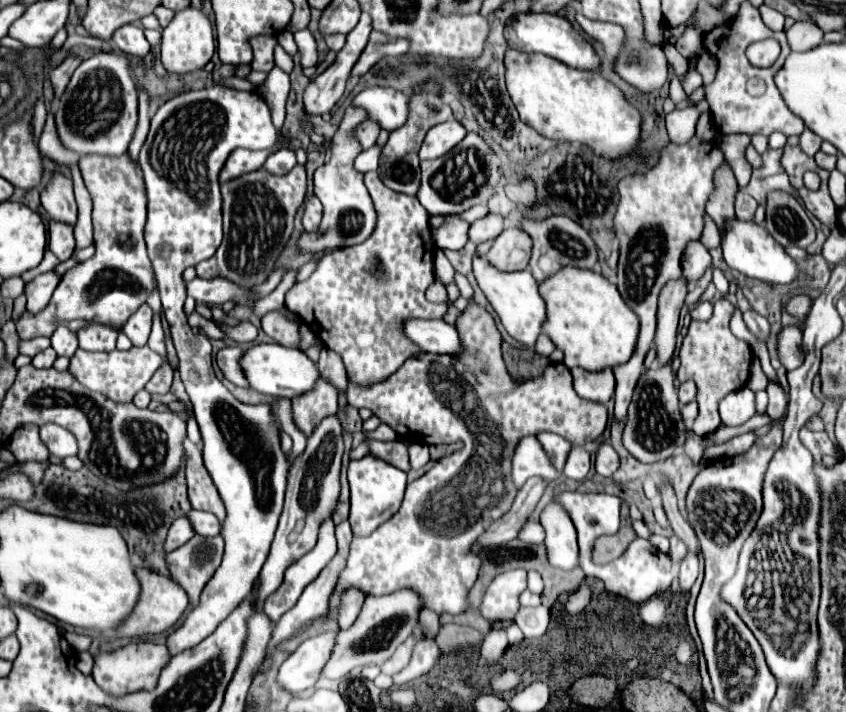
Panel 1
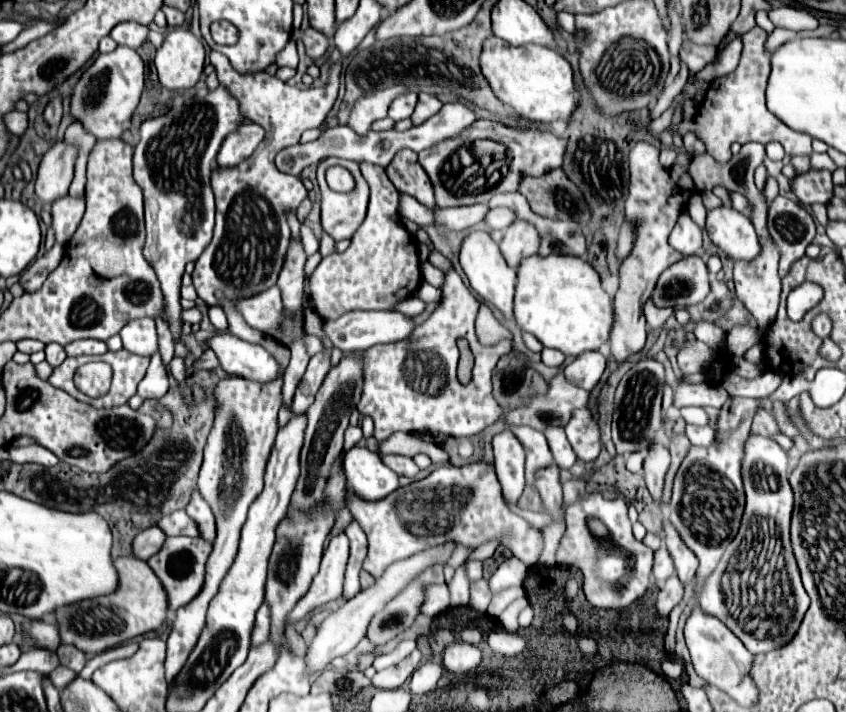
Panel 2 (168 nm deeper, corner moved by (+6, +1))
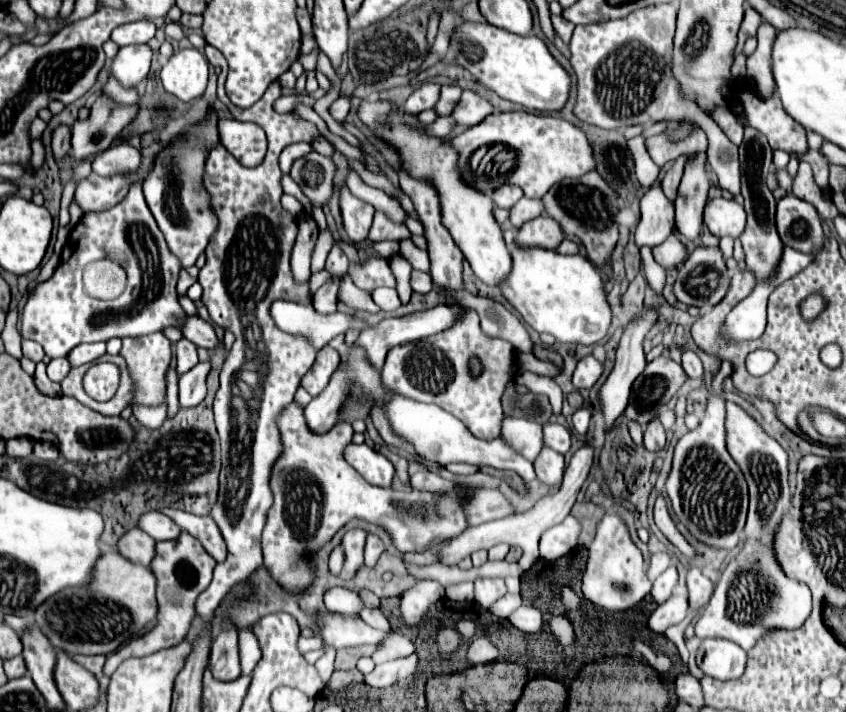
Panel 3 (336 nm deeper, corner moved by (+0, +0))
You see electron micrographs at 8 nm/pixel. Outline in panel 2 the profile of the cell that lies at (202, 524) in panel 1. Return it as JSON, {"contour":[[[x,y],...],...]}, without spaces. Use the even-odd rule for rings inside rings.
{"contour":[[[178,510],[178,512],[162,518],[162,522],[158,522],[158,526],[168,536],[200,536],[198,524],[184,510]]]}

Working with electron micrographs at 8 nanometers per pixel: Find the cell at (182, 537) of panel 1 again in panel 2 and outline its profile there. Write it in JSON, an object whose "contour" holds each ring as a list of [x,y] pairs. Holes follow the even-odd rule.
{"contour":[[[152,526],[150,530],[144,530],[142,534],[138,534],[138,538],[134,538],[134,554],[140,560],[148,560],[150,556],[158,554],[162,544],[166,540],[166,534],[162,528]]]}

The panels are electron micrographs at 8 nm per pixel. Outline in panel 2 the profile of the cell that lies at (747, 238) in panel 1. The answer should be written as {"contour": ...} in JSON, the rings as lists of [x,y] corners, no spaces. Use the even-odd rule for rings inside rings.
{"contour":[[[720,206],[708,212],[706,232],[710,240],[734,262],[752,262],[762,252],[750,218],[736,212],[732,206]]]}

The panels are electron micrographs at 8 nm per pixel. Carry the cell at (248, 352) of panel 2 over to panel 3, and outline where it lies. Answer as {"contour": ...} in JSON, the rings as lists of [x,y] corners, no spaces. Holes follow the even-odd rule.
{"contour":[[[186,315],[184,323],[180,323],[180,331],[196,347],[204,347],[204,349],[218,347],[218,339],[212,325],[202,321],[198,315]]]}

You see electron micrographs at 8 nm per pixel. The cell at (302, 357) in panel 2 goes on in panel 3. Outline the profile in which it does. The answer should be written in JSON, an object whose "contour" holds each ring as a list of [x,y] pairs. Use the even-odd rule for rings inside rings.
{"contour":[[[284,299],[272,303],[272,317],[282,331],[308,337],[318,351],[328,345],[330,339],[340,333],[346,333],[348,329],[366,329],[366,323],[344,313],[336,311],[330,315],[320,315],[310,305],[292,303]]]}

